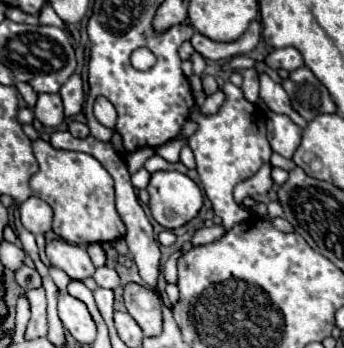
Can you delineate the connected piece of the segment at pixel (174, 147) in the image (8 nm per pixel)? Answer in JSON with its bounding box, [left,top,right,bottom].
[155,138,187,163]

